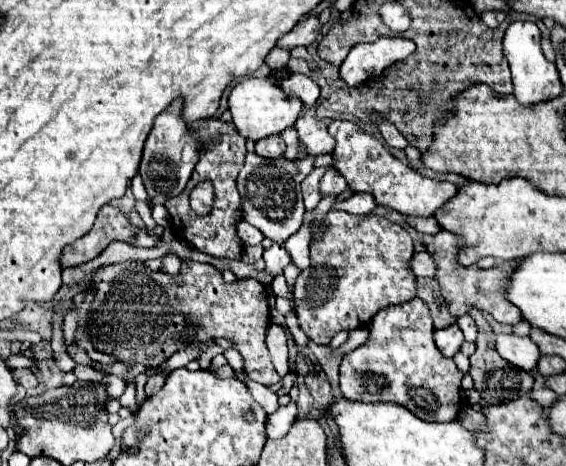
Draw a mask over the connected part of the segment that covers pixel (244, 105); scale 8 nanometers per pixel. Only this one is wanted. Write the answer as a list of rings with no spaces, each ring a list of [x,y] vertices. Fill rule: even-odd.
[[[248,77],[232,89],[228,97],[228,109],[232,113],[232,121],[240,131],[240,135],[250,141],[260,141],[268,135],[276,135],[282,129],[294,125],[300,115],[302,101],[298,101],[298,97],[290,97],[282,93],[282,89],[274,85],[268,77],[262,77],[262,79]]]

